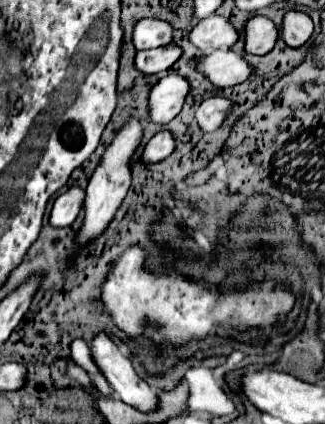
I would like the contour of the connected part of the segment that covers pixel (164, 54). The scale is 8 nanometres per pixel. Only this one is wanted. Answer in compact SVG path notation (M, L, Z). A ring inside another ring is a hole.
M165 45L157 49L147 49L147 51L137 51L135 55L135 69L141 73L161 73L169 69L181 55L181 49L177 45Z

